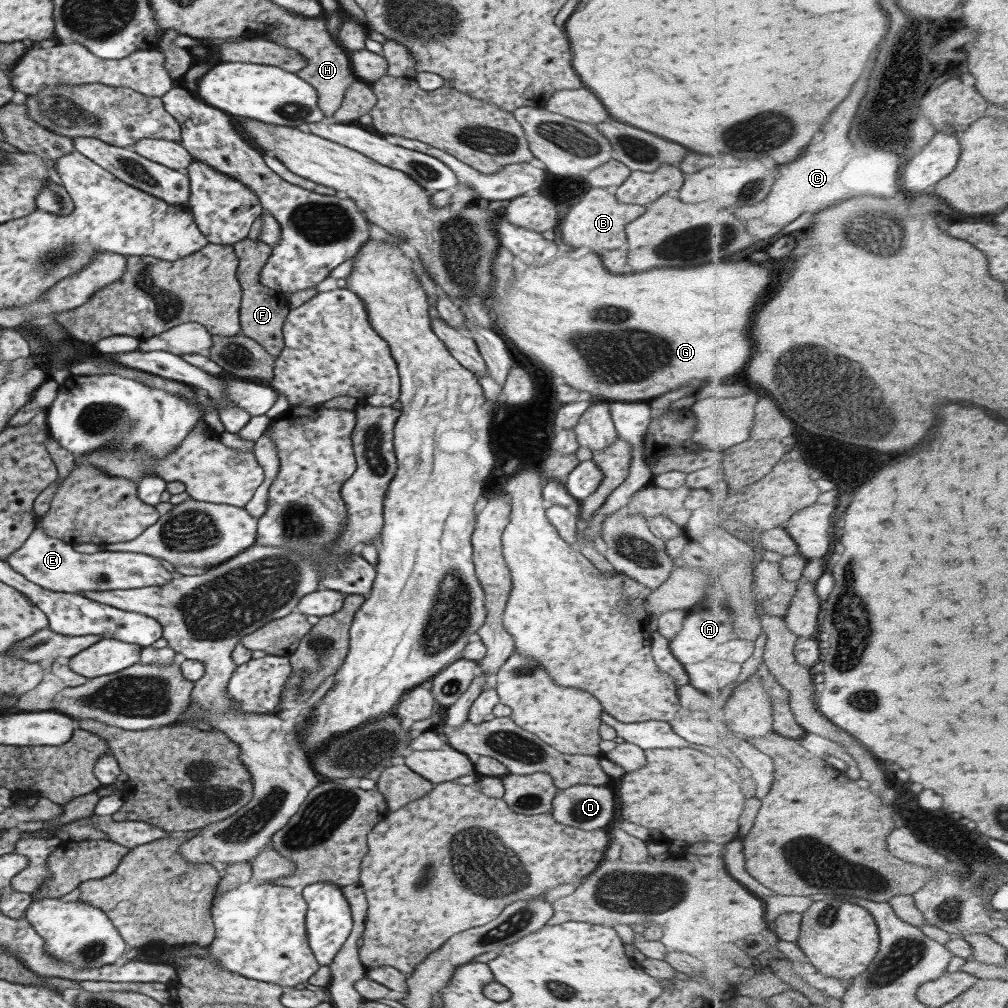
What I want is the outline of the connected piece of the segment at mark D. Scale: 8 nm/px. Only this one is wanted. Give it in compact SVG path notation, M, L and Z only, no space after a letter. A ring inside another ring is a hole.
M576 784L560 789L553 800L556 822L584 831L608 828L614 819L611 786Z

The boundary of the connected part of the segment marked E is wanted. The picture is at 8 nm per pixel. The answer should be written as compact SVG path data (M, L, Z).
M42 527L33 529L24 544L7 557L7 562L28 581L46 590L60 593L164 586L173 580L172 574L162 566L159 559L124 551L104 550L95 554L81 554L65 540L48 536Z

